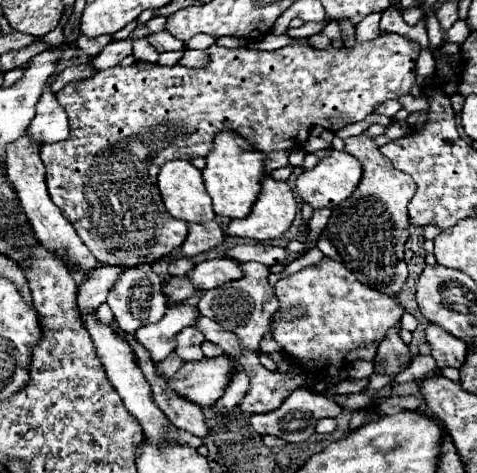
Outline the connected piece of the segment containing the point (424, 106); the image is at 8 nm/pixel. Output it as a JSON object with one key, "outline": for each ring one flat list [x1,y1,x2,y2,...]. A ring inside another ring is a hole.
{"outline":[[422,93,419,97,412,98,410,94,408,96,402,96,400,98,402,106,408,110,408,112,427,111,429,108,428,97,425,93]]}

